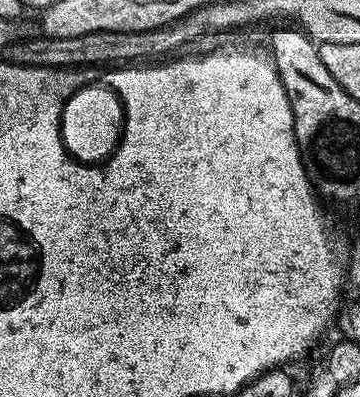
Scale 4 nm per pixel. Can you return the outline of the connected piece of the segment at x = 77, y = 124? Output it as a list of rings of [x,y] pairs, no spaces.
[[[84,84],[65,102],[61,114],[61,136],[66,150],[73,158],[86,165],[97,165],[117,150],[125,126],[125,114],[121,98],[113,87],[90,85]]]

